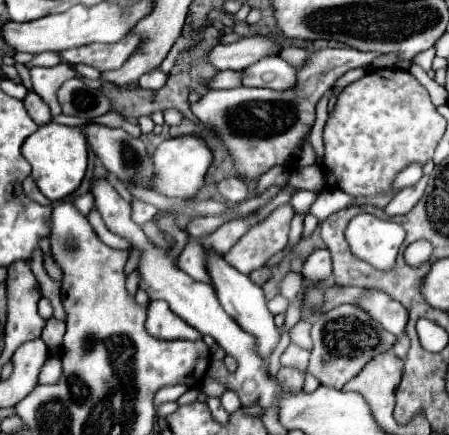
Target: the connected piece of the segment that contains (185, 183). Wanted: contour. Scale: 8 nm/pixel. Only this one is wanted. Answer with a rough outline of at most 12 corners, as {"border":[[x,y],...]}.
{"border":[[168,138],[154,156],[152,188],[192,200],[212,152],[200,138]]}

